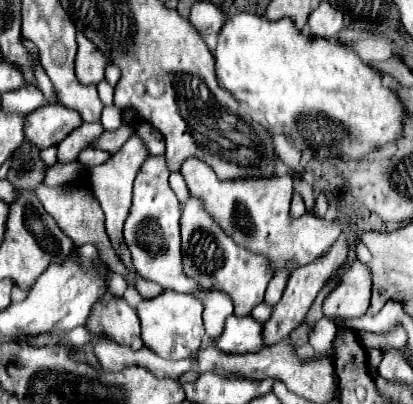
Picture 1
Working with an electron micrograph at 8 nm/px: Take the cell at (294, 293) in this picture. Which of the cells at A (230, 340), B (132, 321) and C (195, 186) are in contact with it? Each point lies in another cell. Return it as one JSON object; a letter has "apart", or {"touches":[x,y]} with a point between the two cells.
{"A":{"touches":[263,335]},"B":"apart","C":{"touches":[315,258]}}

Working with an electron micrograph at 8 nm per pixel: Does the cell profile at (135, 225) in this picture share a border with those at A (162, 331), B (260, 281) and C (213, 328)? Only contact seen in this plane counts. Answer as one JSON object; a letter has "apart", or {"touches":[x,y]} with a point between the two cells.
{"A":{"touches":[178,291]},"B":{"touches":[182,257]},"C":{"touches":[202,293]}}

